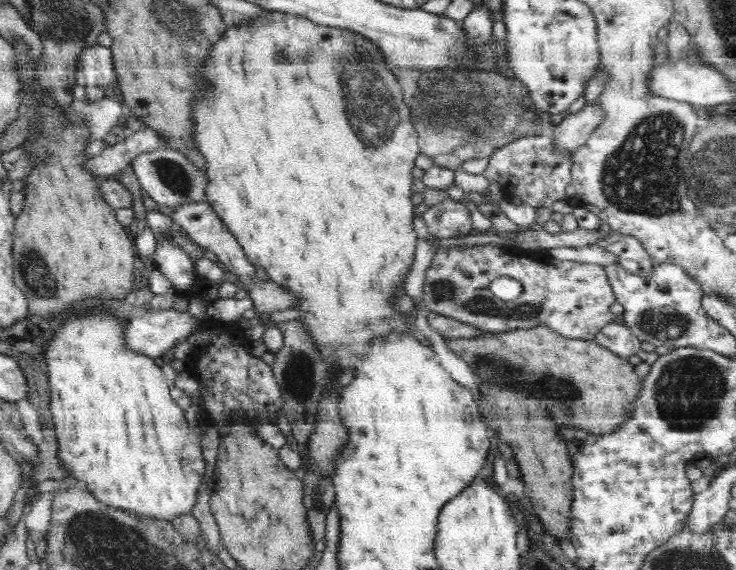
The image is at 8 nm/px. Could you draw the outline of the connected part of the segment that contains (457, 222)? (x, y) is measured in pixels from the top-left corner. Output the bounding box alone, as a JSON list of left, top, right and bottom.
[423,198,473,239]

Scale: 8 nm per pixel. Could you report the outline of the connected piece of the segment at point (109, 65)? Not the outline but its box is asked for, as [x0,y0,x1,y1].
[75,44,119,88]

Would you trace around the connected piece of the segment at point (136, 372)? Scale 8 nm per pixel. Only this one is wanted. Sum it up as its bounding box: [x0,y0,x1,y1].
[45,314,205,521]

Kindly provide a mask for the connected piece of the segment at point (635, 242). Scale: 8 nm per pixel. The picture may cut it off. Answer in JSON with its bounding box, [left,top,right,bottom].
[594,229,656,279]

